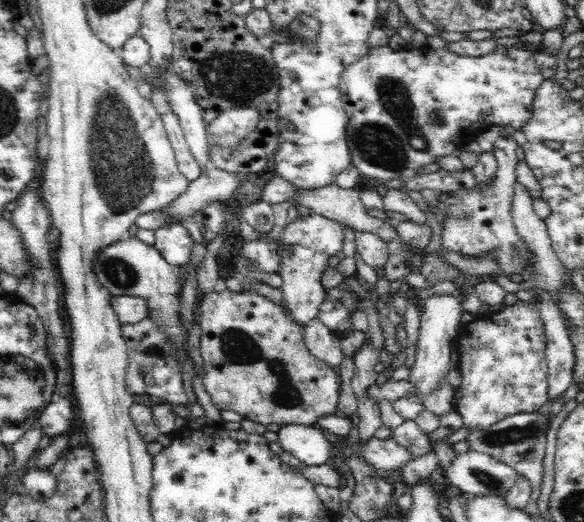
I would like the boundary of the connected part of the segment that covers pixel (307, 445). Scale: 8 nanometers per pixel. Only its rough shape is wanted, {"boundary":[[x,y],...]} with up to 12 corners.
{"boundary":[[281,427],[277,442],[305,465],[332,458],[331,443],[319,428]]}

